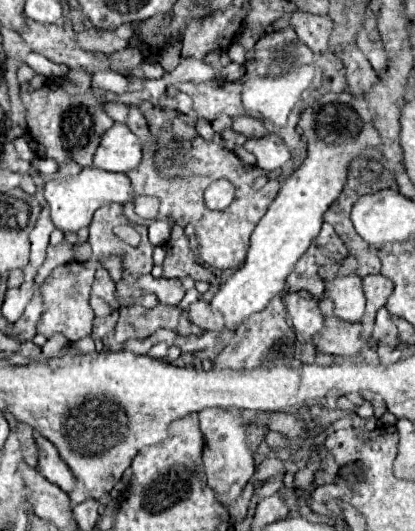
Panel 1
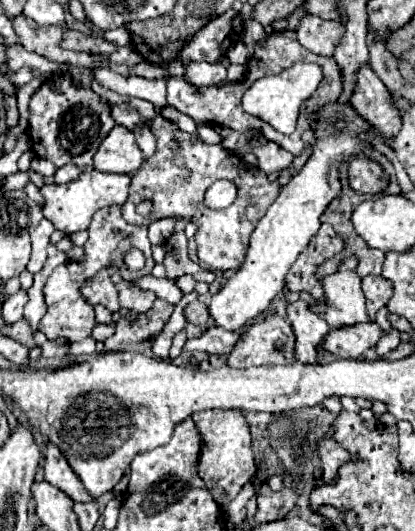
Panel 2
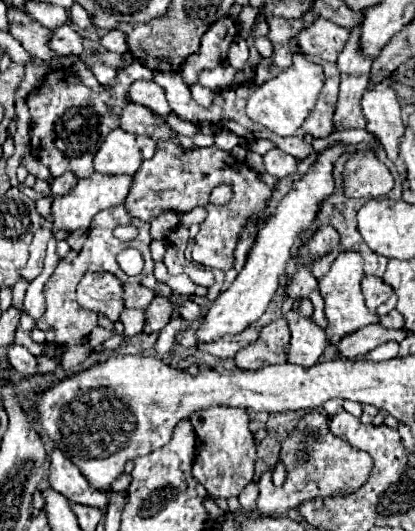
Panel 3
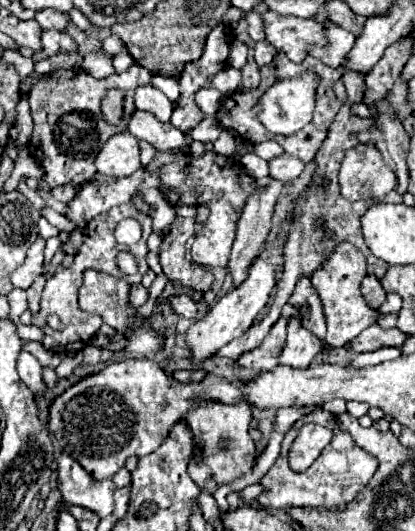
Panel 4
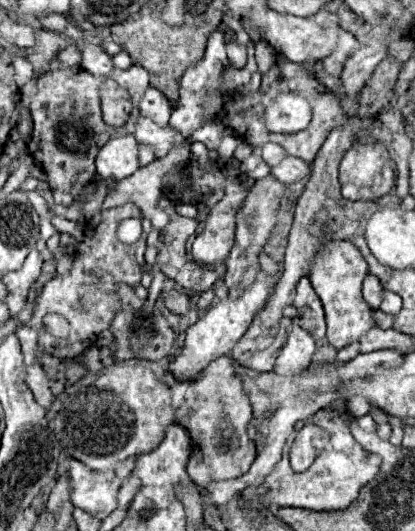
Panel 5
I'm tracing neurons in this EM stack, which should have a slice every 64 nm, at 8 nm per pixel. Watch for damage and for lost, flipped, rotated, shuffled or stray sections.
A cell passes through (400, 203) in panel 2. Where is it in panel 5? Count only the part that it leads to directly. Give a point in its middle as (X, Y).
(401, 240)

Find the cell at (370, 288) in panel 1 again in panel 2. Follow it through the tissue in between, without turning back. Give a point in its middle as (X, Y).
(379, 290)

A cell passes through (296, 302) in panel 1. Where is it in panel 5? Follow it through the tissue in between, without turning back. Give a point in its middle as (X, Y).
(296, 358)

